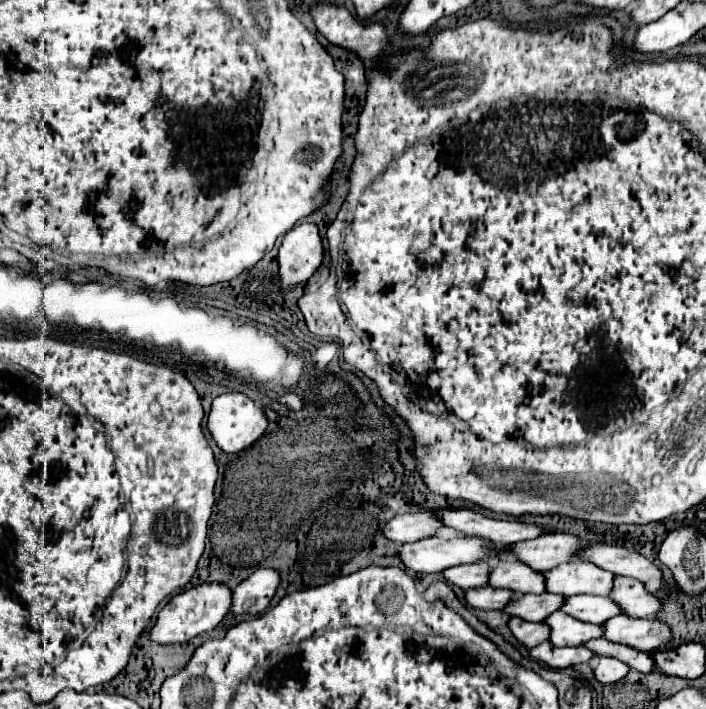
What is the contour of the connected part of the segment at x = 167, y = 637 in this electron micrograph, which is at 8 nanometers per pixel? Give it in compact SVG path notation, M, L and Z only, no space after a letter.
M202 582L190 590L184 590L176 594L158 614L158 620L154 628L148 632L150 638L158 644L176 644L176 642L188 642L194 636L208 632L216 628L216 624L222 622L222 618L232 608L232 590L226 584L220 582Z

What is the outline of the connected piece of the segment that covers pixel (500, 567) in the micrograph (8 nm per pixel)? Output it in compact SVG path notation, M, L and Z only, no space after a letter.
M504 560L492 568L490 586L504 586L516 590L516 594L544 594L546 578L520 560Z

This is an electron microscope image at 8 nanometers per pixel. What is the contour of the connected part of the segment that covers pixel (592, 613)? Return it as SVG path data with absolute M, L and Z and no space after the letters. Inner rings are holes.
M588 594L568 598L568 602L564 602L562 610L566 614L572 614L574 618L580 618L582 622L592 622L592 624L604 624L606 620L624 612L608 596L588 596Z

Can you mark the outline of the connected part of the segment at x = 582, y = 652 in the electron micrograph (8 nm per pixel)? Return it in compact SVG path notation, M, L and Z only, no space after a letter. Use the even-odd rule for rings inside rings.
M544 642L544 644L536 646L536 648L532 648L532 658L548 664L550 668L564 670L564 668L570 668L570 666L580 664L580 662L590 662L592 658L596 658L596 652L588 650L586 646L558 648L552 642Z

